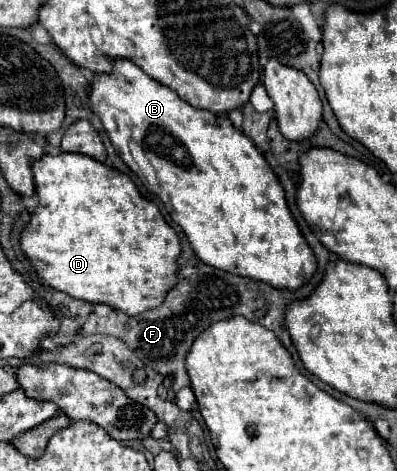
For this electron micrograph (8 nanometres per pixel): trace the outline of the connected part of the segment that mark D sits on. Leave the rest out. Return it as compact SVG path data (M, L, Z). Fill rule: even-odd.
M46 154L32 166L32 170L40 204L34 210L28 228L22 232L20 246L38 276L48 286L72 298L92 304L108 304L128 316L158 308L166 294L178 284L176 260L180 256L180 236L164 220L158 206L144 198L126 174L82 154Z

